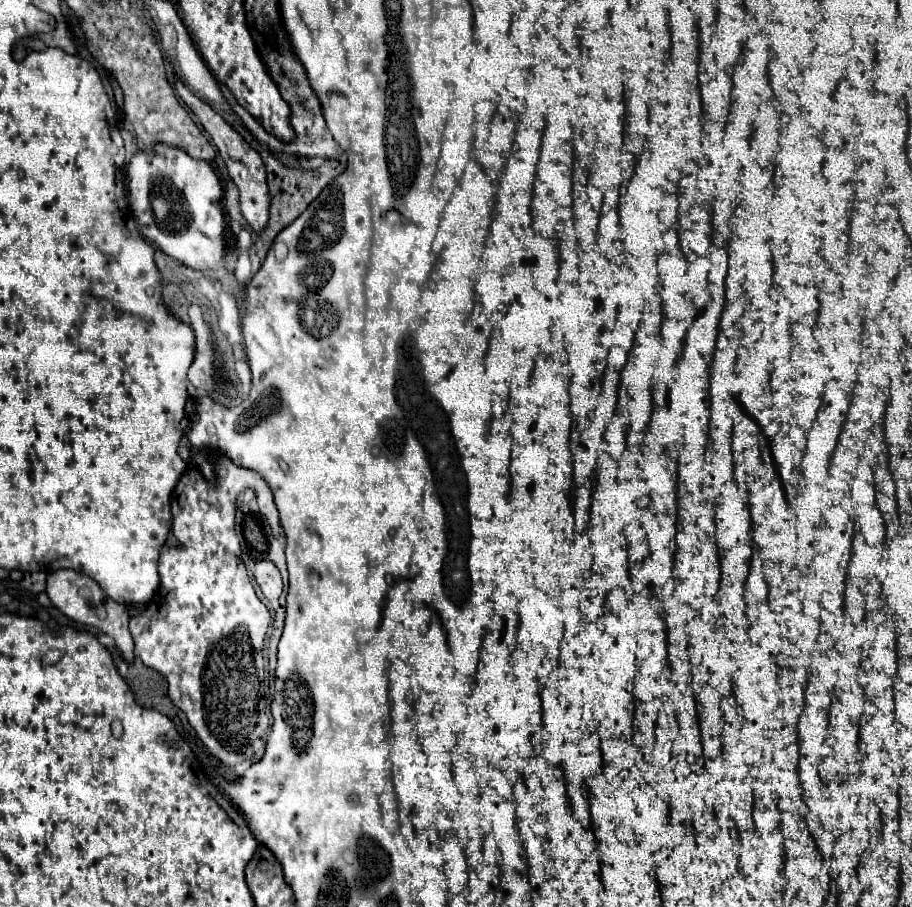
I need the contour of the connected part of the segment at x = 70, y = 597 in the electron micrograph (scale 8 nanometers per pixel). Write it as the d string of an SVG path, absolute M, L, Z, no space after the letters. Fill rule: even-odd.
M54 570L48 574L46 584L48 584L46 594L56 608L60 608L68 618L72 618L80 624L94 626L94 628L102 630L104 634L112 636L116 646L120 648L124 660L128 664L134 664L134 642L132 642L132 636L128 632L128 618L130 616L128 616L126 606L108 598L104 594L104 590L98 586L98 582L94 582L92 578L88 578L84 574L78 574L76 570Z

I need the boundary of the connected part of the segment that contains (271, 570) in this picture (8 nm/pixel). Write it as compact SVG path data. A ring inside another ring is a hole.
M270 560L256 562L252 574L254 574L262 594L270 602L276 602L280 598L280 594L282 594L282 578L280 578L280 570L274 566L274 562L270 562Z

